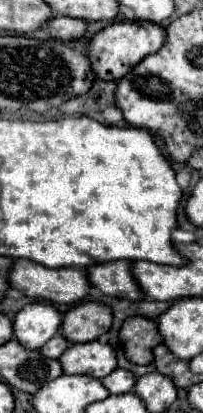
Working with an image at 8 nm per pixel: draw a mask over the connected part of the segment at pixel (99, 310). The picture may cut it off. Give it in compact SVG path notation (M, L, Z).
M85 301L81 305L71 307L61 323L61 335L69 339L69 343L87 343L87 341L95 341L99 339L103 333L107 333L111 329L111 309L103 303L97 301Z

